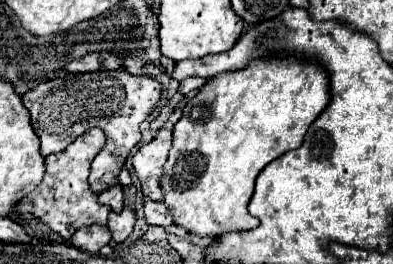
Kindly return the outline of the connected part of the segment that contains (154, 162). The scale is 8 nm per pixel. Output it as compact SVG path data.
M174 108L168 122L158 130L156 138L152 142L140 146L132 158L134 170L142 184L142 194L150 200L162 200L160 174L162 174L162 166L168 158L168 150L170 150L170 142L172 142L172 128L180 120L180 116L182 116L182 110Z

